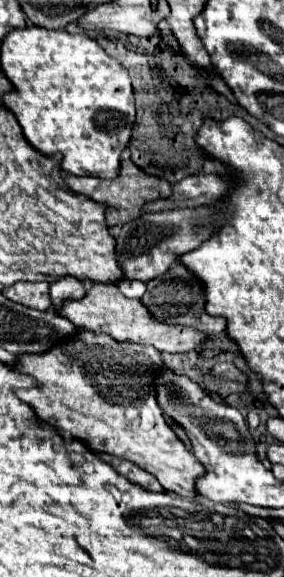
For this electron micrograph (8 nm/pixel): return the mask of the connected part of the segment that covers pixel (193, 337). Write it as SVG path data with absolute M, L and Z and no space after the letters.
M93 284L85 298L71 300L69 304L65 304L65 308L61 310L61 316L71 320L75 326L91 330L95 334L109 334L121 342L127 340L137 344L149 344L149 346L155 346L159 352L171 352L171 354L189 352L209 338L209 334L197 332L195 328L177 328L177 326L157 322L141 304L141 300L131 300L123 296L119 288L111 284Z

